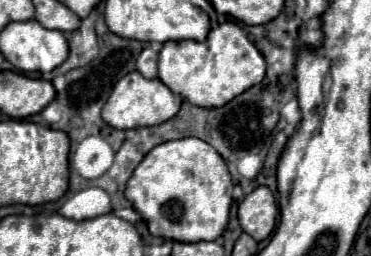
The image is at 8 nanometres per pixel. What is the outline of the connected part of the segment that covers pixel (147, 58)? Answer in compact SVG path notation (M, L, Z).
M145 48L137 58L137 70L145 78L157 78L157 52L151 48Z

